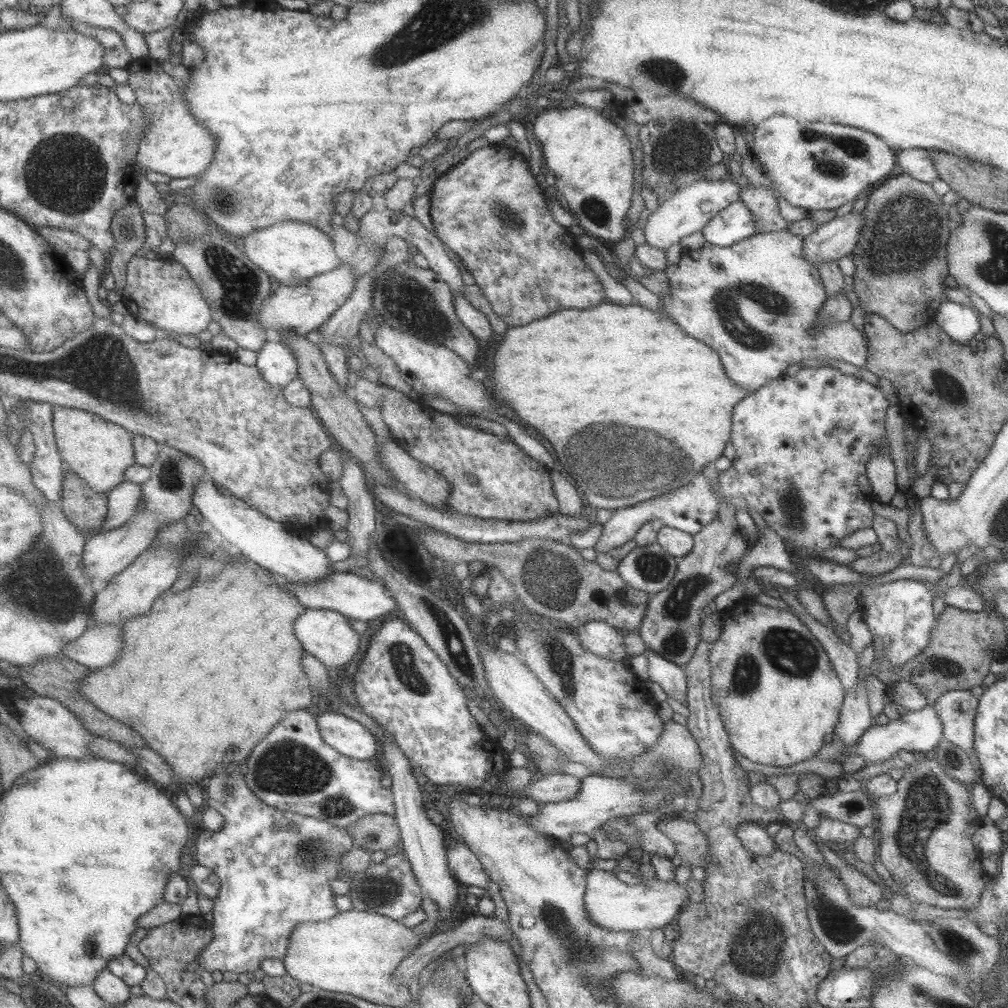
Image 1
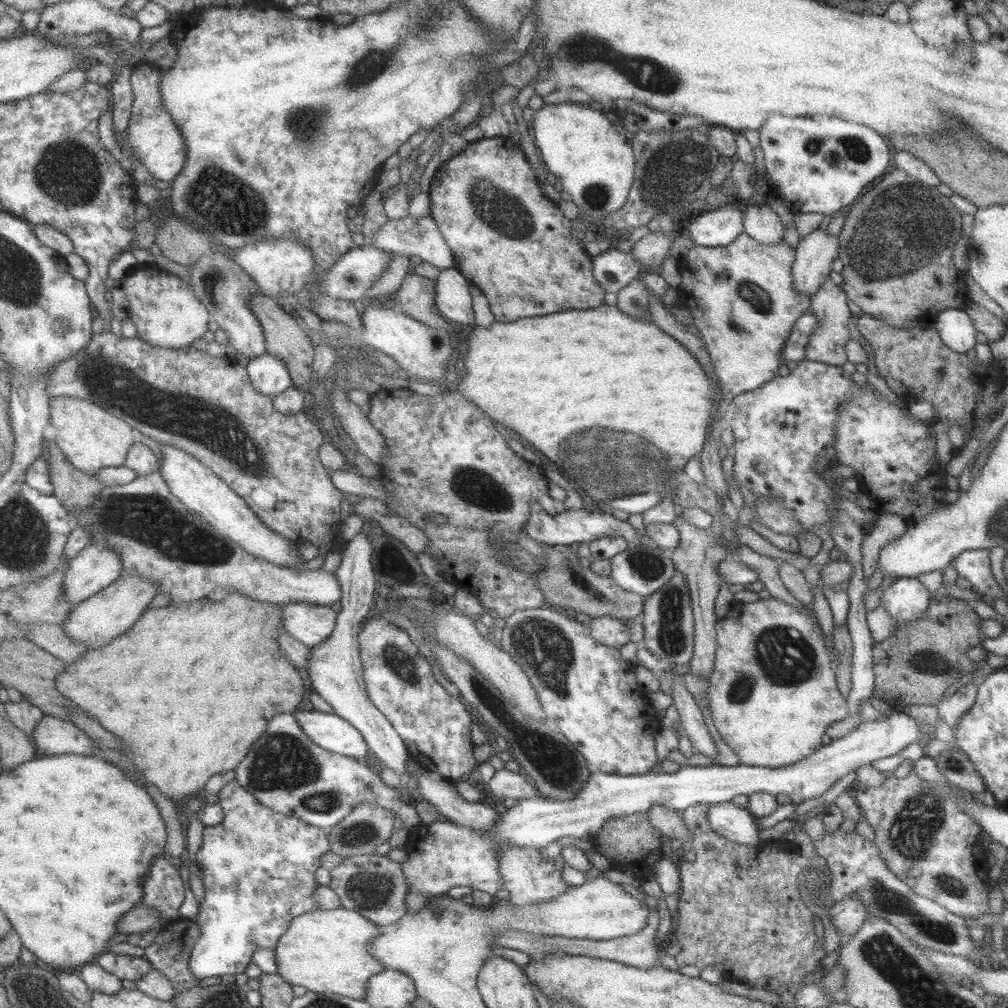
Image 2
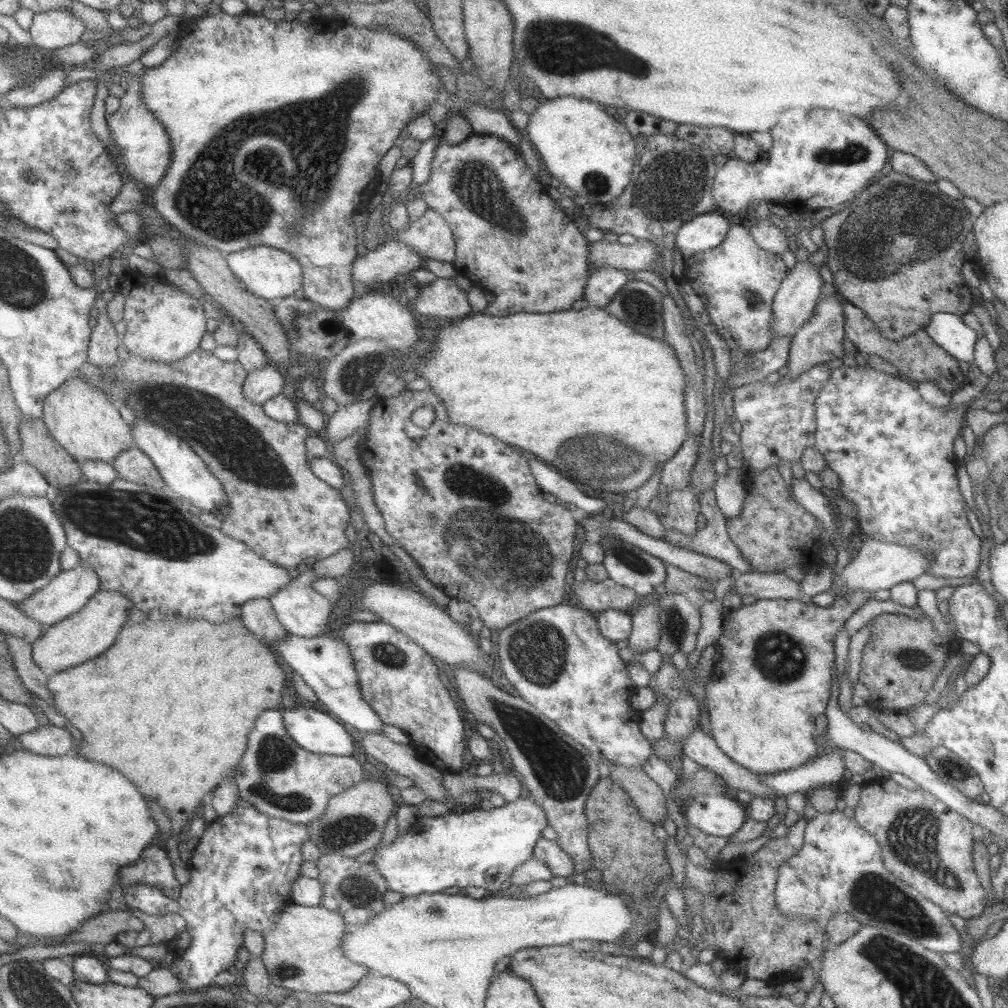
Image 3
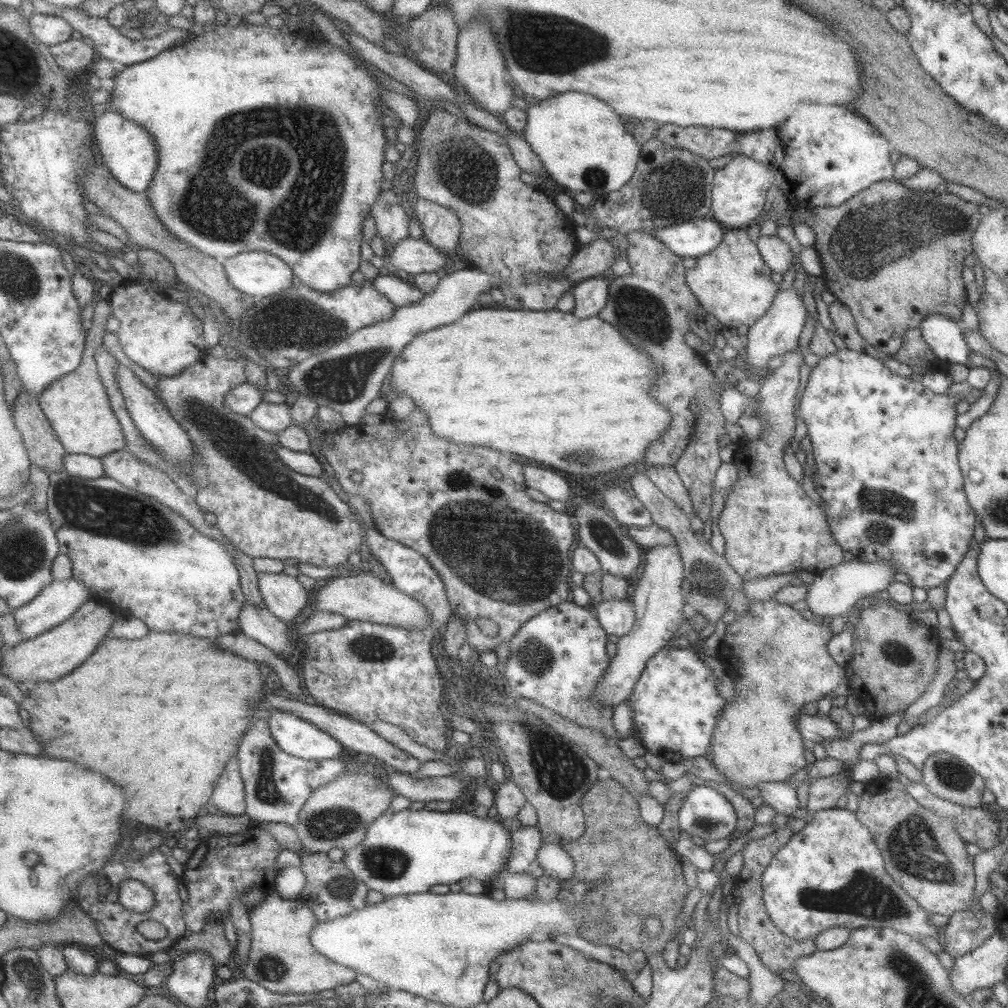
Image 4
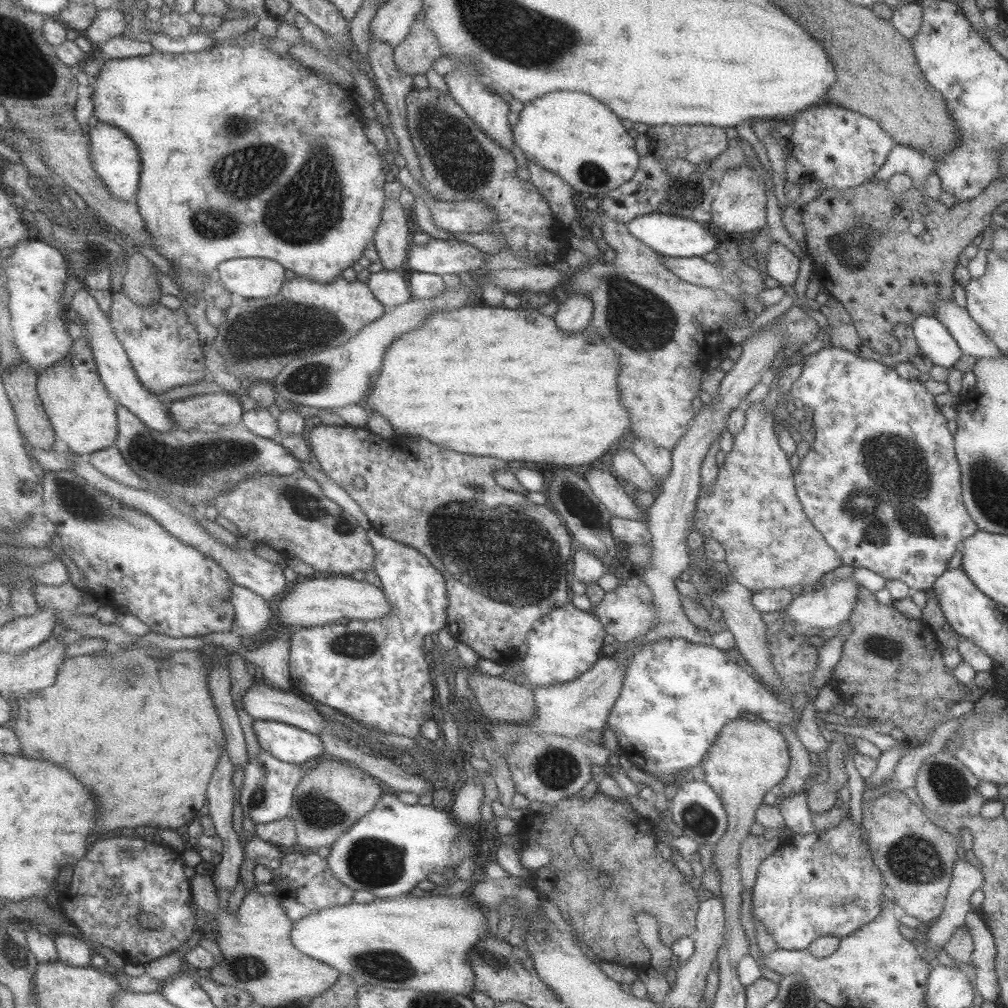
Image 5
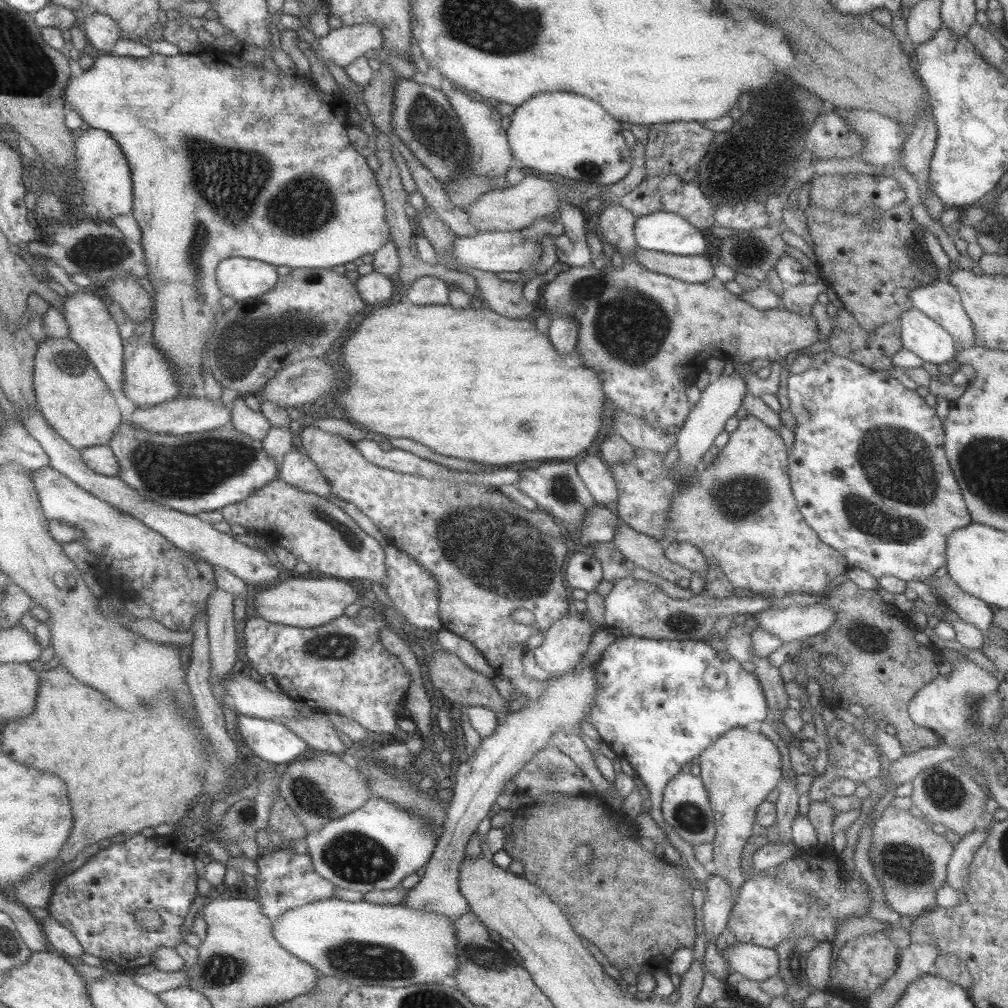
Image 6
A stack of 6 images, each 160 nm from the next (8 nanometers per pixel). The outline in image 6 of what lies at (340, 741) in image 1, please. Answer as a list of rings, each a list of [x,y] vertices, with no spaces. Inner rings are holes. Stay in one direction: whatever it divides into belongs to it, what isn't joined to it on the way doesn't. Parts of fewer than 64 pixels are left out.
[[[238,714],[238,736],[243,740],[245,753],[272,764],[291,764],[308,755],[311,748],[296,732],[279,720],[265,720],[254,716]]]

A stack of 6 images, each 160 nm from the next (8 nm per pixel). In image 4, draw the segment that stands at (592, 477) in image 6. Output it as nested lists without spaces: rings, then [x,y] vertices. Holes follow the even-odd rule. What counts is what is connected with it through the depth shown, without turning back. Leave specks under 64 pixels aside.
[[[619,485],[607,486],[602,494],[605,508],[622,526],[644,527],[652,523],[650,512],[637,497],[627,495]]]

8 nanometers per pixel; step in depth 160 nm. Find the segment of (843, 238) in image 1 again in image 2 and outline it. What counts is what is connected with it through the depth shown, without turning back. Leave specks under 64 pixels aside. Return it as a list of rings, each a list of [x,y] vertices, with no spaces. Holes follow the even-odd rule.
[[[827,228],[824,231],[815,230],[799,239],[790,268],[795,293],[813,297],[821,284],[828,280],[829,266],[836,257],[838,238],[827,233]]]

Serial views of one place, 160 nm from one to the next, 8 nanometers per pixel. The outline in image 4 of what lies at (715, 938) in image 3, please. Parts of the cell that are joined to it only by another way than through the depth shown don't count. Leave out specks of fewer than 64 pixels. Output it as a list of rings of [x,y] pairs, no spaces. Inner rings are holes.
[[[789,827],[774,830],[767,836],[756,840],[749,839],[743,844],[741,851],[741,868],[739,874],[733,878],[733,885],[738,889],[737,919],[738,936],[749,943],[758,954],[759,960],[772,972],[778,974],[778,970],[792,972],[792,962],[800,956],[807,956],[816,951],[814,936],[805,940],[795,940],[785,936],[769,920],[767,911],[762,904],[760,878],[763,869],[772,859],[772,856],[784,846],[791,838],[793,832]]]

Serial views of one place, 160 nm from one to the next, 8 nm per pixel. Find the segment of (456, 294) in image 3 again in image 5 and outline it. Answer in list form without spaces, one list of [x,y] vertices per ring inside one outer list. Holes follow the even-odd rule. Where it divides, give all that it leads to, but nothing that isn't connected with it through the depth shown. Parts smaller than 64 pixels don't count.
[[[383,268],[381,271],[371,274],[368,280],[369,287],[387,308],[405,304],[413,299],[411,286],[407,280],[394,270]]]

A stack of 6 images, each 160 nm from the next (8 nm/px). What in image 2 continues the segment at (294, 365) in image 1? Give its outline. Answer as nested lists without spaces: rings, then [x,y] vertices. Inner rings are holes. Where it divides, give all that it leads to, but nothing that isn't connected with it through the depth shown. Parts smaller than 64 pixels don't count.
[[[268,351],[263,356],[250,359],[247,367],[252,383],[269,396],[280,395],[295,385],[285,361]]]

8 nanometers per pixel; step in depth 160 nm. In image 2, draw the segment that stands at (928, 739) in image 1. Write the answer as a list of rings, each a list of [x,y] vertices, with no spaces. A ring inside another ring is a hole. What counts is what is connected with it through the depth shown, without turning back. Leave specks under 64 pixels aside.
[[[893,710],[889,715],[879,716],[874,721],[861,721],[846,735],[833,739],[826,745],[821,745],[815,752],[806,756],[805,759],[785,767],[766,768],[748,765],[686,766],[683,764],[673,773],[665,773],[660,770],[656,773],[650,771],[646,774],[628,776],[605,774],[605,772],[594,770],[587,778],[587,781],[585,781],[582,790],[571,800],[548,799],[537,795],[521,799],[516,805],[501,813],[496,825],[488,831],[476,831],[447,820],[444,817],[429,824],[421,823],[418,828],[409,832],[409,840],[403,848],[408,857],[402,862],[402,869],[406,876],[406,884],[411,888],[411,891],[420,893],[427,899],[433,896],[445,895],[453,886],[469,886],[472,889],[484,890],[495,896],[499,890],[505,888],[506,880],[501,874],[500,861],[500,850],[502,850],[504,844],[516,844],[523,848],[542,849],[563,836],[573,836],[573,838],[579,839],[586,838],[591,841],[608,819],[633,814],[634,812],[645,813],[653,804],[666,806],[680,812],[687,807],[697,807],[698,804],[709,806],[709,804],[727,802],[733,796],[737,796],[737,794],[749,796],[754,792],[766,792],[773,796],[785,794],[785,796],[789,796],[790,802],[797,805],[803,802],[803,800],[807,800],[807,798],[821,796],[837,780],[851,773],[851,771],[855,771],[859,766],[893,756],[913,742],[918,742],[918,724],[916,724],[916,719],[904,714],[901,710]]]

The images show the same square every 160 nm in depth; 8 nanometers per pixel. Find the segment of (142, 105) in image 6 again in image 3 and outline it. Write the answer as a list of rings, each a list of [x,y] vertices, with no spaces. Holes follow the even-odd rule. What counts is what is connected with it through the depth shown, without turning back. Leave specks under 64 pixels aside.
[[[221,11],[220,14],[201,17],[195,21],[195,24],[195,28],[191,28],[189,34],[183,38],[179,50],[176,50],[161,66],[147,67],[140,76],[144,103],[168,129],[173,140],[173,162],[165,178],[156,187],[157,190],[153,196],[154,207],[169,225],[182,231],[186,237],[208,247],[219,249],[224,254],[263,245],[284,249],[304,265],[302,288],[304,297],[323,308],[341,311],[354,299],[354,264],[360,257],[357,252],[359,240],[357,228],[353,224],[353,216],[357,210],[361,212],[368,207],[369,200],[384,187],[385,181],[381,177],[380,165],[387,153],[396,146],[395,141],[399,138],[401,130],[407,128],[407,123],[411,118],[424,113],[429,104],[439,101],[444,87],[439,72],[433,68],[435,64],[407,36],[401,36],[397,32],[385,32],[384,29],[359,28],[346,23],[333,28],[327,22],[325,26],[323,24],[305,26],[293,19],[273,21],[262,13],[248,11],[239,15]]]

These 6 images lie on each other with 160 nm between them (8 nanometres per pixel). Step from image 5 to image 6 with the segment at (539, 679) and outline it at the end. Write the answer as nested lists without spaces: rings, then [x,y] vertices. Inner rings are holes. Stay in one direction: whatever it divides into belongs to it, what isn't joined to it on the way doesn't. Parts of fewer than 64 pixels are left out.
[[[573,610],[568,615],[563,615],[545,631],[545,642],[534,651],[538,668],[553,678],[571,673],[581,662],[591,640],[593,628],[589,626],[589,622],[577,618],[577,615],[579,613]]]

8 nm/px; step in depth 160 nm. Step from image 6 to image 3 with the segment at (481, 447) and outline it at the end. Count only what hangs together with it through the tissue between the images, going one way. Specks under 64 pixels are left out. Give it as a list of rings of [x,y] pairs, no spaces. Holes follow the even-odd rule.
[[[586,307],[580,310],[567,309],[552,313],[520,312],[515,316],[493,316],[487,312],[472,313],[459,320],[454,320],[448,327],[438,330],[438,338],[429,354],[423,360],[415,359],[408,362],[409,368],[415,370],[419,377],[428,381],[428,388],[437,392],[441,400],[447,404],[448,415],[453,425],[469,427],[487,436],[497,436],[507,444],[521,446],[531,450],[545,462],[557,462],[557,472],[571,480],[571,484],[588,484],[593,489],[607,490],[619,495],[630,494],[641,486],[645,479],[654,471],[657,463],[669,460],[687,437],[686,418],[683,412],[683,378],[676,354],[671,346],[665,346],[659,340],[651,340],[625,328],[619,318],[605,312],[603,308]]]

